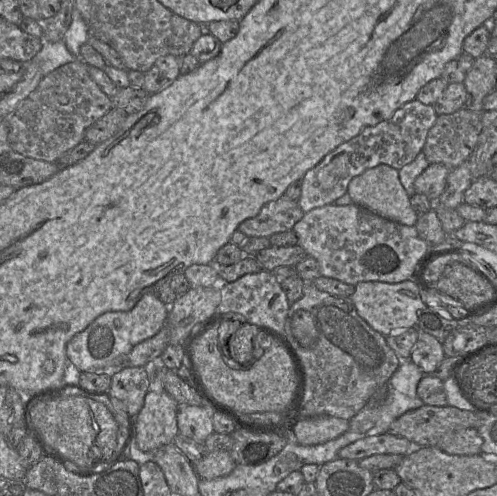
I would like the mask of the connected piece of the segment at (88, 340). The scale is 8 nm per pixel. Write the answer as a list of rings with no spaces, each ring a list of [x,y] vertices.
[[[153,293],[144,294],[129,311],[111,311],[98,316],[66,345],[69,364],[80,372],[90,372],[111,366],[114,361],[129,353],[140,342],[156,335],[168,318],[168,308]]]

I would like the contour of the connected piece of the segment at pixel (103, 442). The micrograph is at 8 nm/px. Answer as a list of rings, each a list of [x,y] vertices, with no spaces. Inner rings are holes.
[[[81,396],[43,398],[29,410],[30,420],[46,447],[70,460],[80,469],[92,468],[117,453],[117,419],[103,403]]]

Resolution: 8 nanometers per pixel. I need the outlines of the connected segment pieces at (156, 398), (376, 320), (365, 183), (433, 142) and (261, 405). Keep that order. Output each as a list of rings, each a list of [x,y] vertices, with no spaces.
[[[148,391],[144,405],[135,418],[134,442],[143,453],[153,453],[163,445],[172,443],[179,434],[177,425],[178,402],[167,392]]]
[[[412,278],[399,283],[360,282],[349,297],[359,316],[375,331],[387,337],[394,333],[415,328],[419,312],[426,308],[420,290]]]
[[[388,165],[367,169],[359,176],[354,177],[348,185],[346,194],[350,196],[352,204],[395,223],[415,226],[418,220],[419,215],[413,210],[410,197],[399,181],[398,170]]]
[[[463,107],[452,114],[438,115],[422,149],[427,161],[430,164],[442,164],[450,170],[465,163],[473,152],[481,132],[481,113]]]
[[[251,324],[253,335],[267,335],[267,349],[247,371],[235,370],[224,361],[218,343],[218,325],[201,336],[190,338],[186,343],[194,369],[207,391],[218,401],[229,405],[246,421],[282,428],[291,424],[297,409],[302,386],[302,371],[297,360],[279,344],[270,343],[270,331]]]

